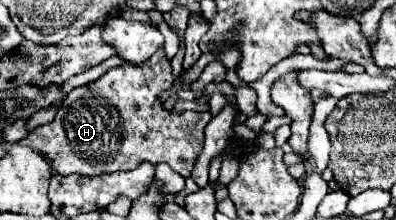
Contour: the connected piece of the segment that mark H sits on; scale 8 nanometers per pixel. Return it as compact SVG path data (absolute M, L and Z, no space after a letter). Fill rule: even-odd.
M157 51L141 65L121 65L101 79L73 89L55 119L19 141L51 159L53 171L61 175L105 175L129 171L139 161L156 165L169 163L183 177L191 175L193 163L203 151L203 129L211 121L211 111L165 109L161 93L173 87L171 63L165 51ZM105 111L105 119L101 115Z

